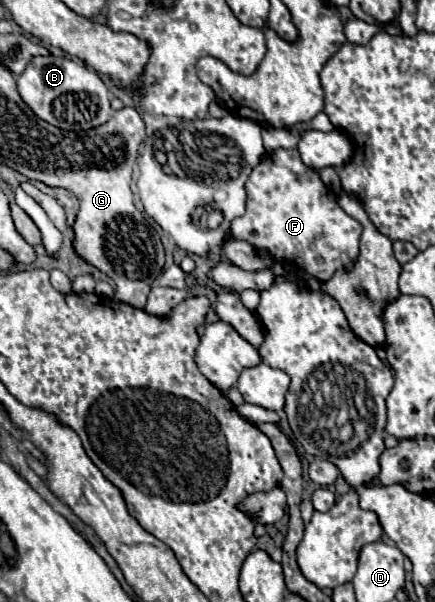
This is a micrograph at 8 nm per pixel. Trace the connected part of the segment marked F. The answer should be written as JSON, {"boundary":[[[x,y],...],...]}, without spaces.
{"boundary":[[[277,149],[263,157],[263,161],[253,169],[251,177],[245,183],[247,191],[247,209],[241,217],[231,221],[229,235],[233,239],[241,239],[251,243],[255,249],[267,251],[273,259],[283,259],[287,263],[297,263],[309,277],[325,281],[335,275],[335,271],[345,269],[351,271],[359,257],[359,237],[361,223],[349,217],[339,205],[335,193],[323,185],[319,173],[301,163],[297,149]]]}

